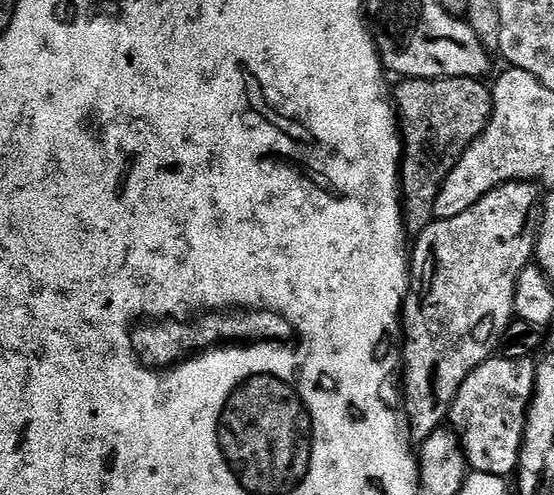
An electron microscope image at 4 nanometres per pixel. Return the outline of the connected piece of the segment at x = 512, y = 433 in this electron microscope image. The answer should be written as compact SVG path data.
M493 357L478 365L478 369L474 369L474 373L470 373L466 381L462 381L462 389L458 389L458 397L452 402L450 423L460 437L460 447L463 448L466 461L473 472L481 471L501 477L511 476L515 472L520 464L524 419L532 406L535 380L536 363L532 359Z

